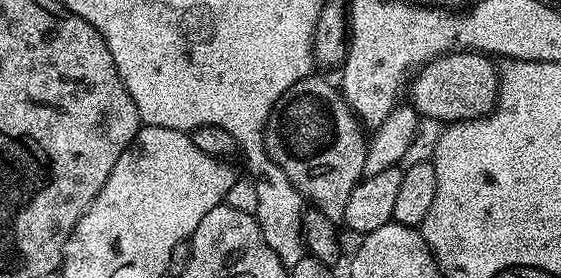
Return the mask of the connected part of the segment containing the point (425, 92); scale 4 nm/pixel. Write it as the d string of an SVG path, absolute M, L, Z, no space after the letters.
M470 51L447 53L427 62L414 74L409 85L409 101L420 118L432 117L435 121L443 121L442 123L485 117L495 108L498 100L499 70L496 62L490 56Z

